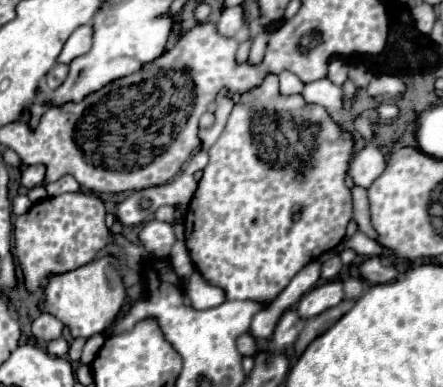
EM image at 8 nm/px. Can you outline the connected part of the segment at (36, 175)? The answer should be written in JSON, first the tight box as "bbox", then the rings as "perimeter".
{"bbox":[20,166,44,188],"perimeter":[[[26,166],[20,176],[20,186],[22,188],[32,188],[32,184],[42,184],[44,182],[44,166]]]}

